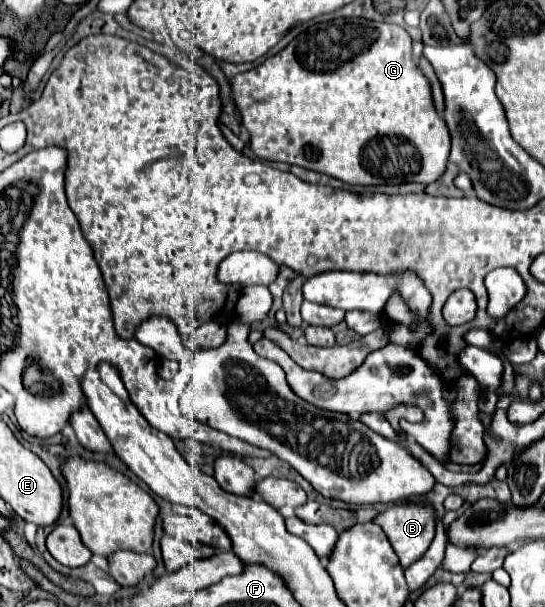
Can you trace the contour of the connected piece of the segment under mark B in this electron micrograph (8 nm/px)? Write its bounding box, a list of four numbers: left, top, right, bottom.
[373,504,435,568]

